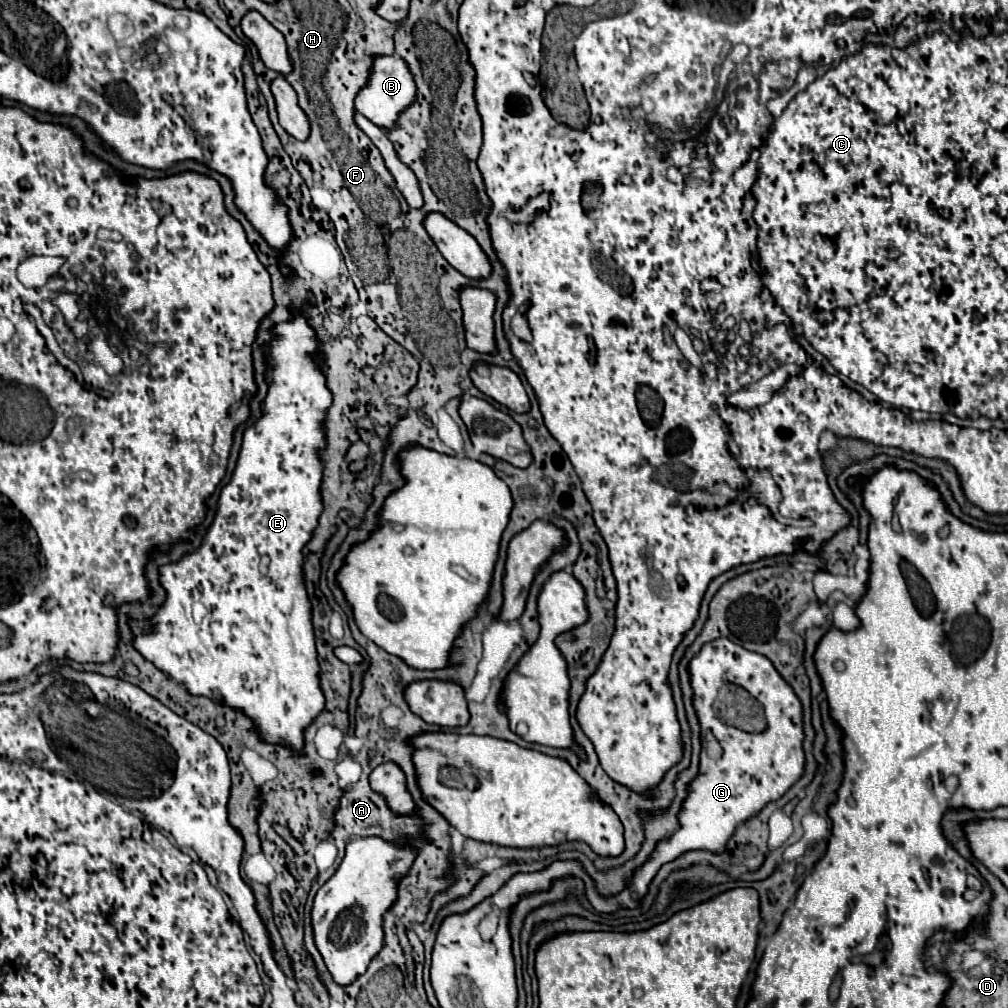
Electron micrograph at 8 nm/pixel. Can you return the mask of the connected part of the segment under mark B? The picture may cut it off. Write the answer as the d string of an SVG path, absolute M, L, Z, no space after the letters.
M384 55L384 57L374 57L370 81L358 93L356 109L374 125L392 131L394 127L398 127L398 115L402 115L402 111L406 111L406 107L410 107L416 97L418 97L418 87L414 83L414 77L410 75L410 67L406 67L406 61Z

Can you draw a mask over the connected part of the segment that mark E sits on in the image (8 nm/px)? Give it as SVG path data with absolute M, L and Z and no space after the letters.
M290 309L290 313L292 317L288 321L272 327L272 337L266 341L264 361L268 367L264 379L268 393L262 405L262 417L244 431L236 469L220 493L214 521L202 545L180 561L158 569L166 601L144 623L128 619L128 625L134 633L132 647L170 675L170 679L184 685L190 695L202 695L214 703L242 711L250 717L252 731L262 741L288 747L294 755L302 755L304 729L312 725L326 705L318 679L320 663L314 643L312 603L302 575L302 549L312 539L322 513L320 485L324 467L320 451L326 449L324 421L332 405L332 395L326 387L326 375L322 371L324 355L316 331L302 311Z

